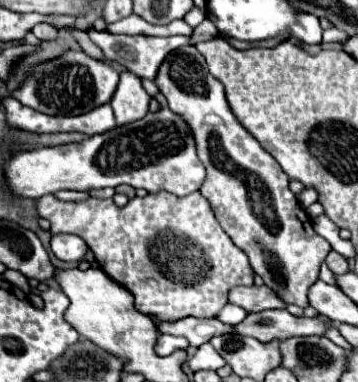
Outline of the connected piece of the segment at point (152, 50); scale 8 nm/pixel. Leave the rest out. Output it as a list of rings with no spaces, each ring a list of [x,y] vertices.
[[[93,29],[87,33],[101,47],[109,61],[117,61],[131,73],[137,73],[137,77],[149,81],[155,79],[163,59],[173,49],[189,43],[189,37],[129,37]]]

